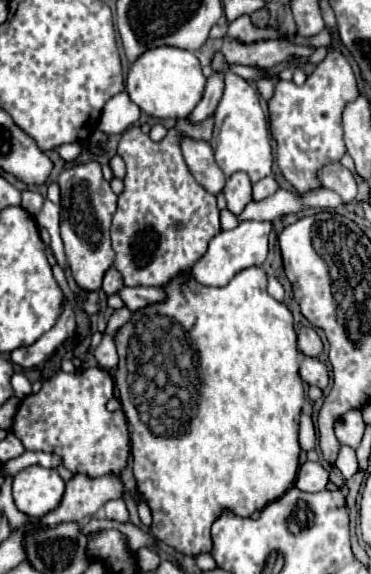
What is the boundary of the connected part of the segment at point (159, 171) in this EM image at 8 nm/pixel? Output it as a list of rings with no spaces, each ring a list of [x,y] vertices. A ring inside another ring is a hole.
[[[212,118],[202,124],[178,120],[162,142],[152,142],[138,126],[132,126],[120,138],[118,154],[126,162],[126,176],[110,236],[116,252],[114,268],[122,274],[126,286],[164,286],[170,278],[192,268],[206,254],[208,242],[222,232],[216,196],[206,192],[188,172],[180,152],[180,134],[210,140]]]

